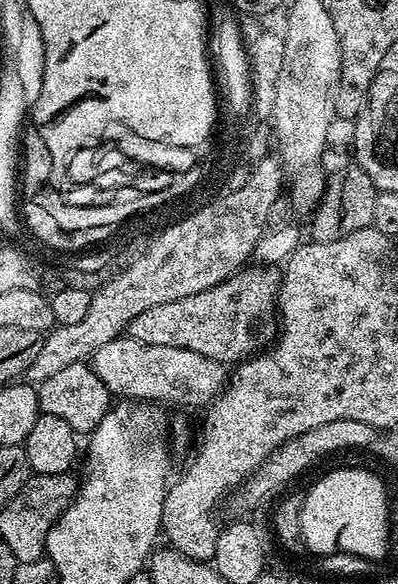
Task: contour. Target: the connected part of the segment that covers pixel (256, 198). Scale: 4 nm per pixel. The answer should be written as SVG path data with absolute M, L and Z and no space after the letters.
M268 154L256 159L253 167L254 175L249 178L246 188L212 204L202 215L191 217L191 220L185 218L179 227L173 227L158 239L130 272L124 273L115 283L92 292L89 311L81 322L50 329L42 337L35 361L27 367L26 379L38 386L45 378L53 378L53 374L65 370L65 366L90 361L105 342L118 340L126 333L143 307L161 306L165 302L177 302L177 298L189 298L189 294L201 294L201 290L217 286L244 267L250 261L247 259L255 256L257 242L268 231L267 219L279 200L279 191L285 188L278 155Z

